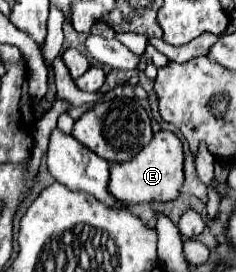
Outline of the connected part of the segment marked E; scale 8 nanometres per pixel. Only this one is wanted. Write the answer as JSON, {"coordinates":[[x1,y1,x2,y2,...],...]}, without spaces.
{"coordinates":[[169,130,155,134,153,142,129,162,111,164,109,192,123,204,141,204,141,202,169,202,175,200,185,182,183,174,183,142]]}

